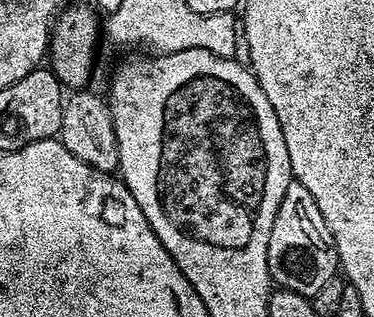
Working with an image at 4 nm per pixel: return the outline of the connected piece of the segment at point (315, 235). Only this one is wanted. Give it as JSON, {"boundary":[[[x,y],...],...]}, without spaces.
{"boundary":[[[292,180],[289,188],[285,188],[281,208],[277,208],[277,216],[273,220],[273,232],[269,232],[267,259],[271,281],[276,287],[297,292],[309,299],[329,279],[336,277],[340,269],[339,253],[329,232],[329,224],[325,216],[321,216],[321,208],[317,208],[317,200],[313,200],[305,184]]]}

